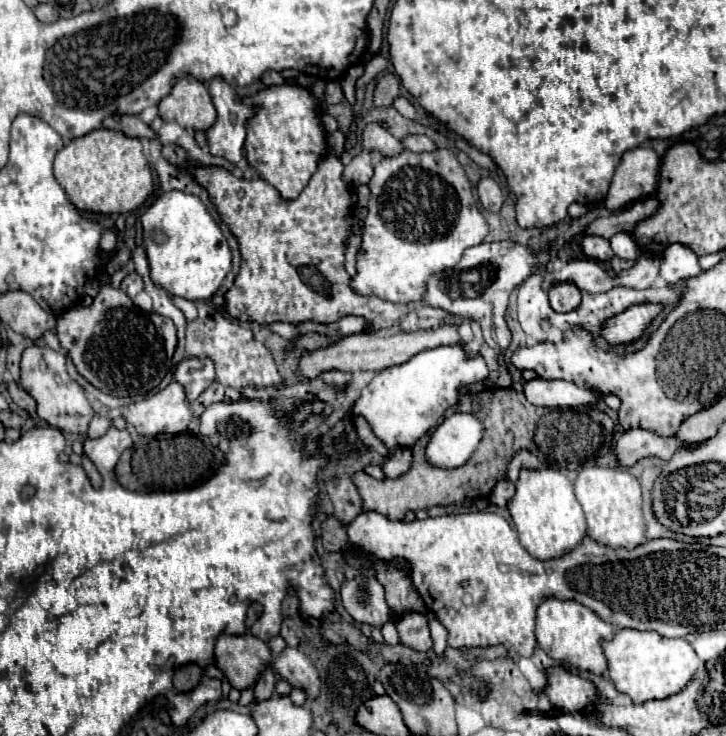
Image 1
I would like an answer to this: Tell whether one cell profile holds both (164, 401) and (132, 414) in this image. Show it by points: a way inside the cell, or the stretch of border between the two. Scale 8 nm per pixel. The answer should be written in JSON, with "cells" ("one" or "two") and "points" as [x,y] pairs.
{"cells":"one","points":[[148,406]]}

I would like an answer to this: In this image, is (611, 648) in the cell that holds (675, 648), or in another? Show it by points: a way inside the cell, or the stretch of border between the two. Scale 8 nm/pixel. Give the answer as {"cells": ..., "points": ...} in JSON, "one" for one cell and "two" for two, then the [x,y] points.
{"cells":"one","points":[[615,652]]}

